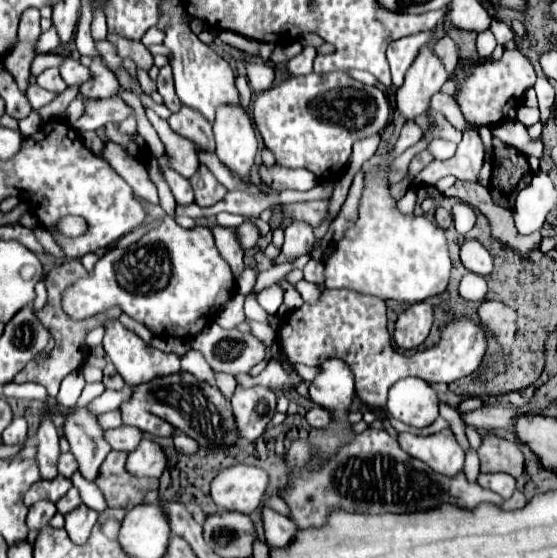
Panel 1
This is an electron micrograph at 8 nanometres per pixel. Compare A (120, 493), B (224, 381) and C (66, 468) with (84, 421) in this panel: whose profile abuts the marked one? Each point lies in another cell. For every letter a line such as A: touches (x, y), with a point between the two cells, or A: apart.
A: touches (101, 465)
B: apart
C: touches (75, 459)

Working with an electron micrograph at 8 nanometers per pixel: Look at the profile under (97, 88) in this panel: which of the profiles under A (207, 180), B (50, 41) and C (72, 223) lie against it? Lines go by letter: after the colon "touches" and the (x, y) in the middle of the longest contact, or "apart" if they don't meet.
A: apart
B: apart
C: apart

